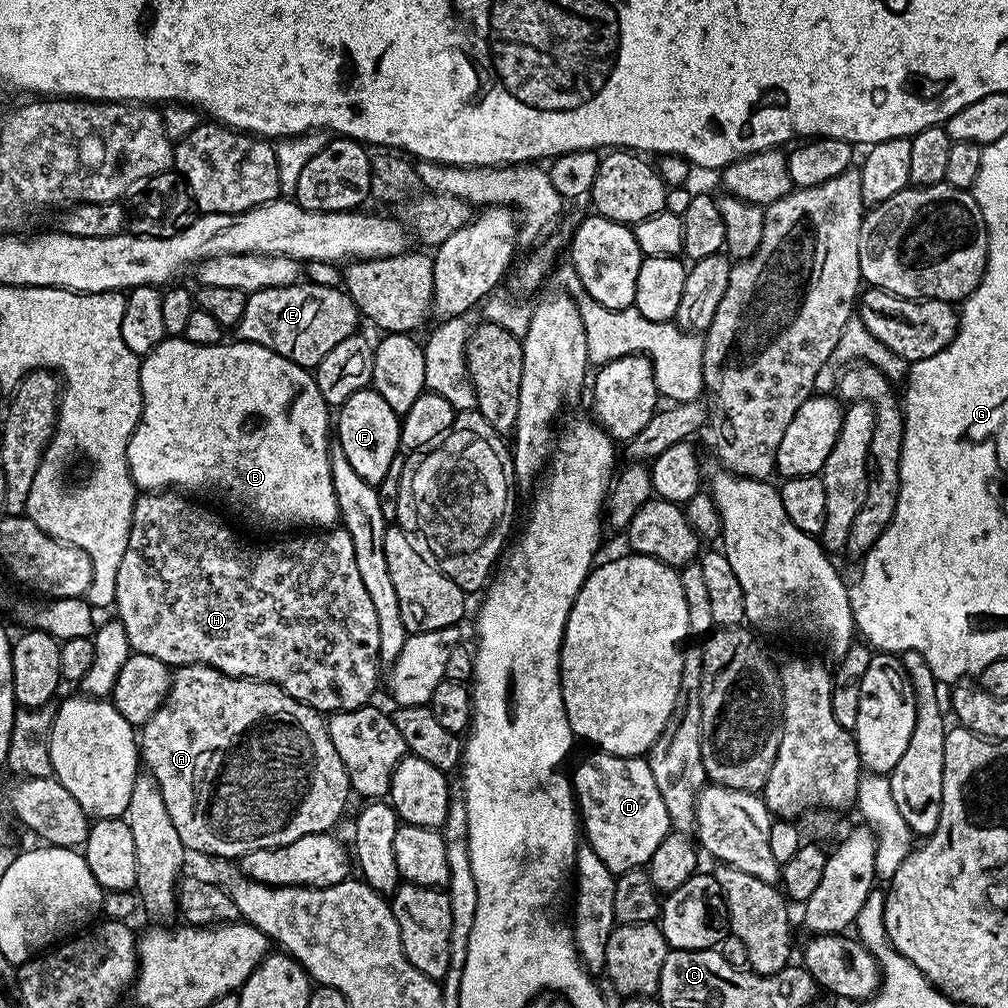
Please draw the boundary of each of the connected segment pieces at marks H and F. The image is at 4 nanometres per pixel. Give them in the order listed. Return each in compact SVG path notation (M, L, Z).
M161 490L159 492L149 492L136 497L136 505L132 511L132 525L130 526L130 538L126 542L126 554L122 554L122 566L118 566L118 582L116 583L116 602L114 605L115 615L118 617L120 625L126 630L126 638L130 642L133 652L138 654L150 654L150 658L158 658L162 663L169 666L183 666L186 664L209 664L212 668L217 668L219 672L224 672L228 676L242 676L245 680L265 680L267 684L277 684L282 691L290 694L298 702L306 706L315 708L321 714L331 714L334 712L345 712L355 708L363 708L369 703L368 700L376 692L376 668L380 664L380 647L378 646L378 614L374 614L374 602L370 602L370 594L366 594L366 586L362 586L362 577L358 574L358 562L354 562L354 542L350 542L350 534L343 526L332 526L327 530L316 530L311 534L292 534L289 540L276 540L273 544L264 544L261 548L252 548L248 544L243 544L238 537L232 533L232 528L228 524L223 524L214 513L208 508L203 508L200 504L195 504L195 499L181 494L176 490Z
M369 386L358 390L358 394L350 394L344 404L339 405L340 417L334 420L334 436L338 439L338 447L342 454L354 466L354 471L364 481L373 486L379 486L382 478L386 478L386 470L390 470L390 462L401 451L400 443L400 422L401 417L397 416L394 410L378 394L376 389Z

